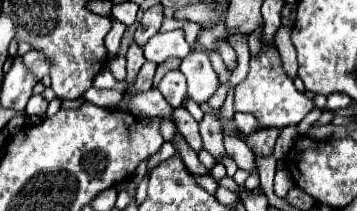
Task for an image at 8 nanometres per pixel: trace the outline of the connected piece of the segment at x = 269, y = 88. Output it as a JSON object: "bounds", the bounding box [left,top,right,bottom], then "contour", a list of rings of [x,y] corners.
{"bounds":[234,36,314,130],"contour":[[[259,36],[259,40],[261,40],[261,52],[251,58],[247,78],[235,88],[234,109],[236,112],[253,114],[257,118],[259,128],[285,130],[287,126],[299,124],[314,108],[314,102],[304,93],[299,92],[293,80],[285,74],[277,48],[271,44],[265,44],[263,36]]]}

